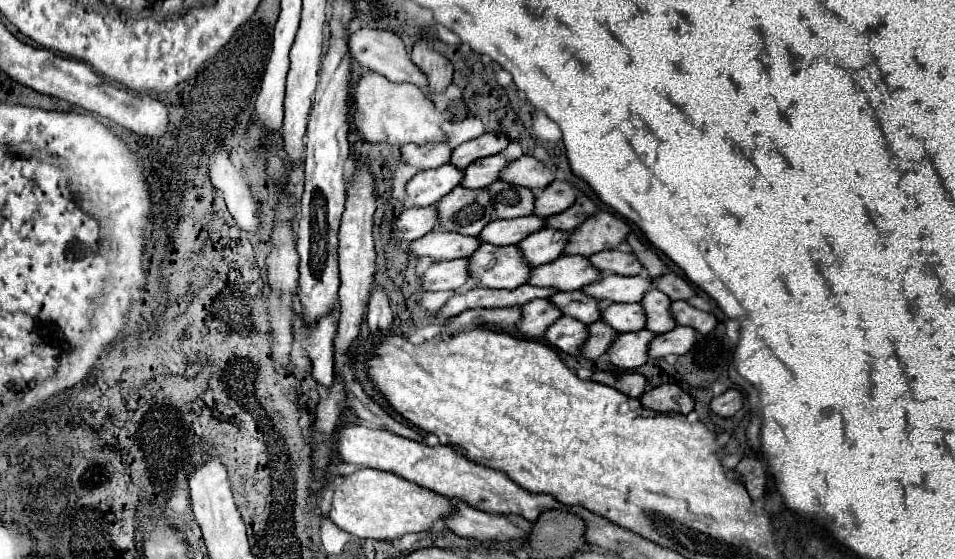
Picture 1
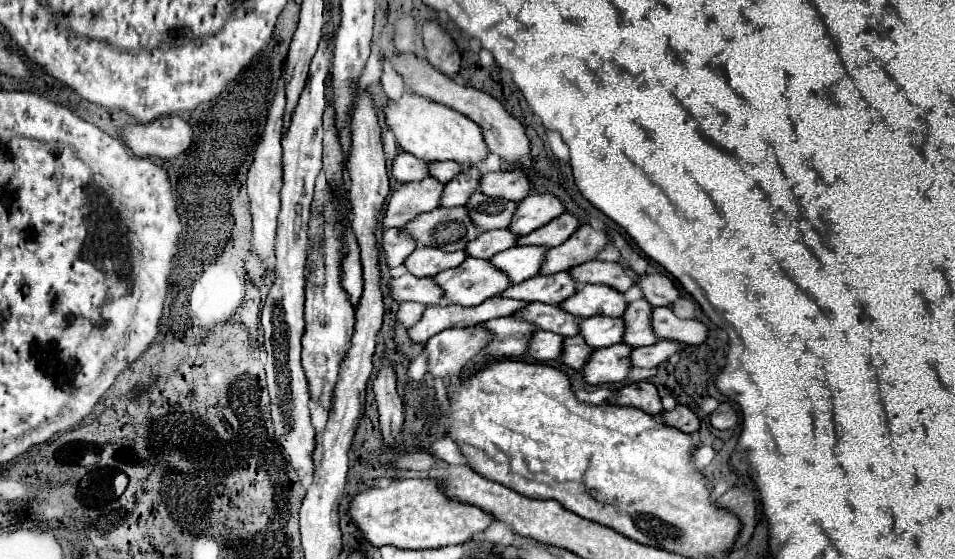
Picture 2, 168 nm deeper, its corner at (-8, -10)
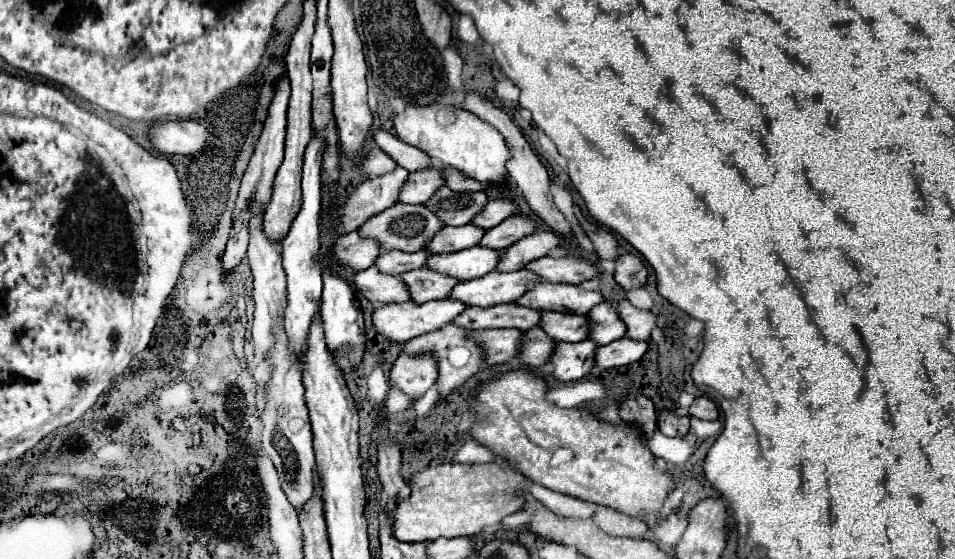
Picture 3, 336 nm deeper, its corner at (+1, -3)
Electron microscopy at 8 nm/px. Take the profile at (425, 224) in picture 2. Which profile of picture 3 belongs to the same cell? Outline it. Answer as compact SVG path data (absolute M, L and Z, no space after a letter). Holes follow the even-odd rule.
M393 205L389 209L385 209L383 213L377 213L373 217L369 217L369 221L365 221L365 225L361 225L357 231L361 233L361 237L365 239L375 239L383 251L407 251L407 253L415 253L419 249L425 247L425 243L443 227L443 223L439 221L439 217L435 217L425 205Z

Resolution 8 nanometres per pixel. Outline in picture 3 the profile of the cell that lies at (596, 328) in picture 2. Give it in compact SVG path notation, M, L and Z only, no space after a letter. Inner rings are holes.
M541 311L541 325L539 325L553 341L577 343L585 341L589 333L589 323L585 315L563 315L555 311Z

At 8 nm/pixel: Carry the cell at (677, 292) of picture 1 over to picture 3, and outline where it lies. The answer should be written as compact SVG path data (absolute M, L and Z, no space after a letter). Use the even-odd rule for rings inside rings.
M623 253L615 259L615 281L625 289L637 289L643 287L647 283L647 269L643 265L643 261L637 255L631 253Z

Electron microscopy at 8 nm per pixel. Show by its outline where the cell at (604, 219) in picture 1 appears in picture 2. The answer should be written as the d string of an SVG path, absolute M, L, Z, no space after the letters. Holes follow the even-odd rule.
M584 224L564 244L548 250L540 274L556 274L588 260L596 260L606 244L610 244L610 236L604 228L594 230L590 224Z

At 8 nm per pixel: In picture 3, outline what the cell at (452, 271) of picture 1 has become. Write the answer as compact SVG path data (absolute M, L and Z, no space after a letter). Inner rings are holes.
M375 267L355 273L353 285L367 297L371 303L401 303L409 301L409 291L397 275L377 273Z

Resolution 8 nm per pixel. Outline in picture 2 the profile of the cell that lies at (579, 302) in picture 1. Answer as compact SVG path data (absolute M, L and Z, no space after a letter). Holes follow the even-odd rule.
M528 304L524 310L518 312L518 316L526 318L532 324L538 324L542 330L558 332L562 336L576 336L578 334L578 320L576 316L570 316L570 312L562 310L556 304Z

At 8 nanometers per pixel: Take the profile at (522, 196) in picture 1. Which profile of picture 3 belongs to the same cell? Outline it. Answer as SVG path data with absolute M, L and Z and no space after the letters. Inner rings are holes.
M449 187L437 189L433 199L425 203L445 225L467 225L487 203L487 195L483 191L475 193L453 193Z

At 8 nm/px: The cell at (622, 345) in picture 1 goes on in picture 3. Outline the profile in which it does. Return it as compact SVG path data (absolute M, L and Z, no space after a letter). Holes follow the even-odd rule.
M589 339L579 343L555 343L549 363L553 365L553 377L569 383L585 377L593 369L597 345Z

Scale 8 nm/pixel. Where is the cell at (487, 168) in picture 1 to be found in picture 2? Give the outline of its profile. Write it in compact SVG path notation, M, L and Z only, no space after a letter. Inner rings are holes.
M476 166L462 170L454 180L450 180L444 186L442 206L462 206L462 204L466 204L468 196L474 194L474 190L478 190L478 176L482 176L482 174Z

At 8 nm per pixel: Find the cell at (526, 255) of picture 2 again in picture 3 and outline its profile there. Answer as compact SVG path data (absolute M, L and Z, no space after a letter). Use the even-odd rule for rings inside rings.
M479 247L457 251L457 253L437 253L425 261L427 269L435 269L439 273L445 273L457 281L469 281L483 277L495 269L499 261L499 251Z

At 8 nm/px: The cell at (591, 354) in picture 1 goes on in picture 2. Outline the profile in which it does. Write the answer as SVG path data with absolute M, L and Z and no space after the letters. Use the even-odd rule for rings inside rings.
M574 336L574 338L566 338L566 350L562 356L562 362L574 370L582 370L584 368L584 360L590 358L590 350L586 340L582 340L582 336Z

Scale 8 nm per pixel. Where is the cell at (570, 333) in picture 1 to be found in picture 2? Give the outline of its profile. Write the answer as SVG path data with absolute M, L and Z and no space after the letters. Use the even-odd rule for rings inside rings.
M536 330L532 340L530 340L530 348L528 348L528 356L536 362L550 362L550 360L558 360L564 352L564 336L558 336L554 332L546 332L546 330Z

